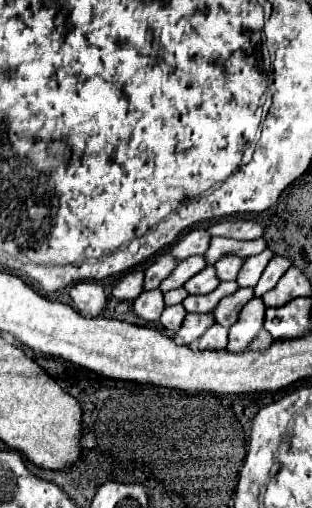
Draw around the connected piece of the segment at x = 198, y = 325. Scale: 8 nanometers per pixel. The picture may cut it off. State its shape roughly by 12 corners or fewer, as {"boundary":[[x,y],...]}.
{"boundary":[[189,313],[177,331],[183,345],[195,343],[211,325],[213,315]]}

